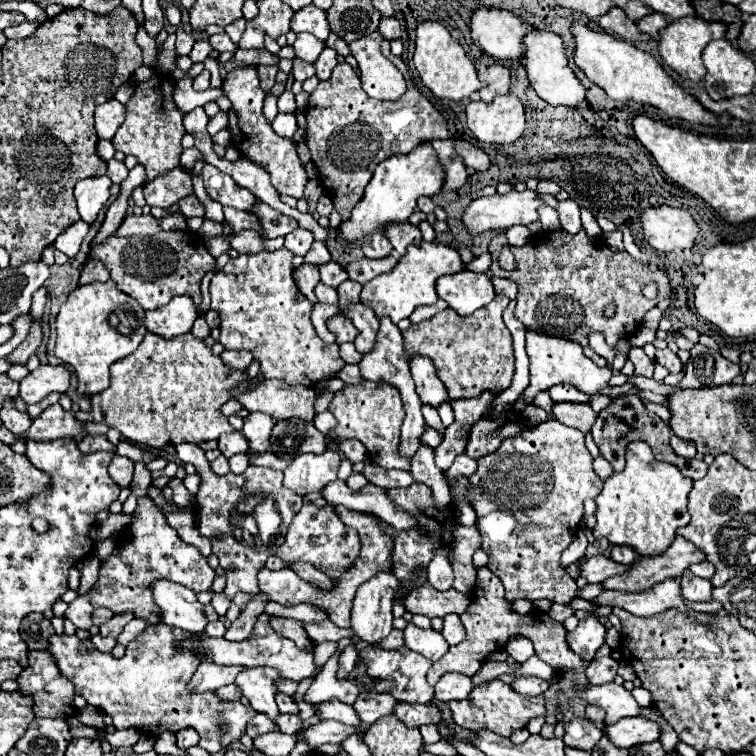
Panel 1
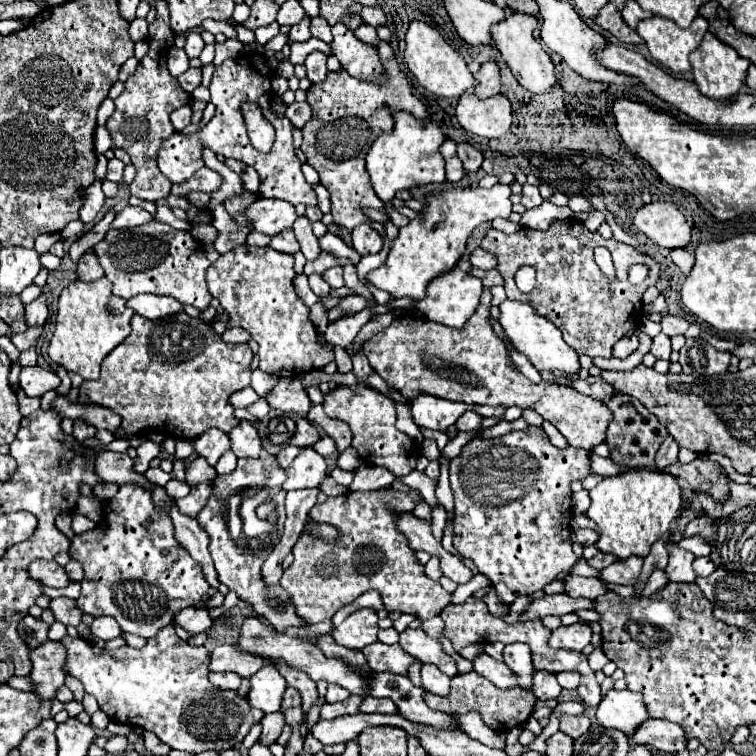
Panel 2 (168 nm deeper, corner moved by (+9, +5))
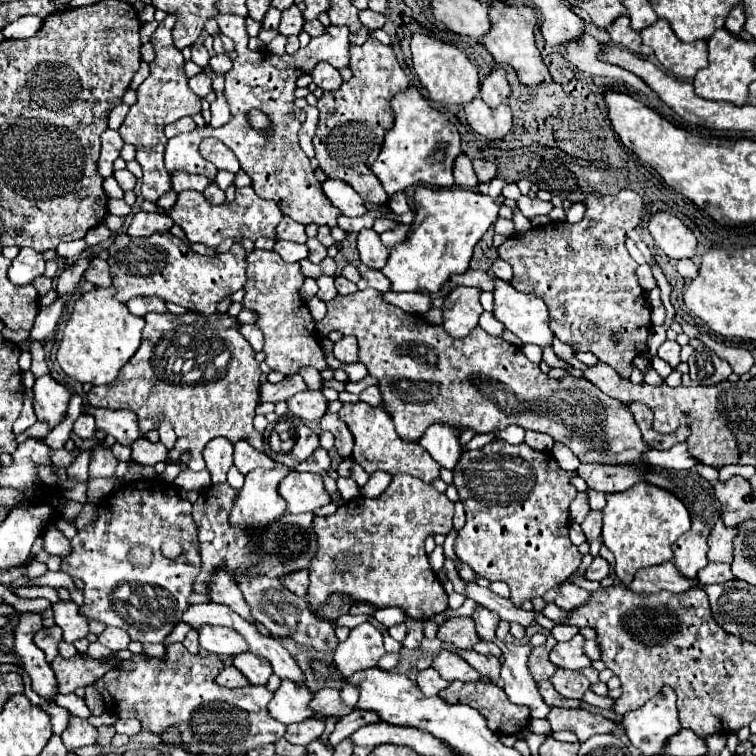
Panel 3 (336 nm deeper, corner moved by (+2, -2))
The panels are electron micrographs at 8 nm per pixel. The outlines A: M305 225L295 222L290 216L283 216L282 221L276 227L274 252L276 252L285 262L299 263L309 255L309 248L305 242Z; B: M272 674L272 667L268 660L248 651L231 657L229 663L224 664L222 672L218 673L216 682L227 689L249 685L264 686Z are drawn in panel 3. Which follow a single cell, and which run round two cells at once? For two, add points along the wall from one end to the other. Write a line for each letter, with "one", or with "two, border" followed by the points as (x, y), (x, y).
A: two, border (277, 240), (291, 241), (304, 243)
B: two, border (229, 663), (248, 680), (249, 684)

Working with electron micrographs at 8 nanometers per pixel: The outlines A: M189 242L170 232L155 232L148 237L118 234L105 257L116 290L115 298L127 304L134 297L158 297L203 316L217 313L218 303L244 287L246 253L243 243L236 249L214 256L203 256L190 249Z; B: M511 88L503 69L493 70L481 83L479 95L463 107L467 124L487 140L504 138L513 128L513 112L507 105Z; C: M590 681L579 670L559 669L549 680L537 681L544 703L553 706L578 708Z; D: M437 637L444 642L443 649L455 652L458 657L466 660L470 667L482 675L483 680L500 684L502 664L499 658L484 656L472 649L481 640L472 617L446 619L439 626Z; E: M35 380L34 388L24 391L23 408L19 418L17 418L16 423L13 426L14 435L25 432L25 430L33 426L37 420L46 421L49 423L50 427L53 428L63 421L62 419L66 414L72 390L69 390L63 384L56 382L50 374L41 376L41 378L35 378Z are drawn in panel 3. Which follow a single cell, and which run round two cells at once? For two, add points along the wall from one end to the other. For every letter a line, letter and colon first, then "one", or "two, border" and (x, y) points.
A: one
B: two, border (479, 94), (491, 107), (503, 102), (506, 103)
C: two, border (549, 680), (561, 695), (580, 699)
D: two, border (444, 643), (447, 641), (461, 649), (471, 649)
E: two, border (33, 389), (32, 406), (37, 419)

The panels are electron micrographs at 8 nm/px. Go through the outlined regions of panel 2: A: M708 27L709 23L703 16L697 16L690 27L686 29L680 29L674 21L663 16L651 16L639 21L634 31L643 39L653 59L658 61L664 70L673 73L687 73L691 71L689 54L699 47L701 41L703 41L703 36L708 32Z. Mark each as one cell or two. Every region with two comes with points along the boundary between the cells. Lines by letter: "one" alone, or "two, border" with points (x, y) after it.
A: one

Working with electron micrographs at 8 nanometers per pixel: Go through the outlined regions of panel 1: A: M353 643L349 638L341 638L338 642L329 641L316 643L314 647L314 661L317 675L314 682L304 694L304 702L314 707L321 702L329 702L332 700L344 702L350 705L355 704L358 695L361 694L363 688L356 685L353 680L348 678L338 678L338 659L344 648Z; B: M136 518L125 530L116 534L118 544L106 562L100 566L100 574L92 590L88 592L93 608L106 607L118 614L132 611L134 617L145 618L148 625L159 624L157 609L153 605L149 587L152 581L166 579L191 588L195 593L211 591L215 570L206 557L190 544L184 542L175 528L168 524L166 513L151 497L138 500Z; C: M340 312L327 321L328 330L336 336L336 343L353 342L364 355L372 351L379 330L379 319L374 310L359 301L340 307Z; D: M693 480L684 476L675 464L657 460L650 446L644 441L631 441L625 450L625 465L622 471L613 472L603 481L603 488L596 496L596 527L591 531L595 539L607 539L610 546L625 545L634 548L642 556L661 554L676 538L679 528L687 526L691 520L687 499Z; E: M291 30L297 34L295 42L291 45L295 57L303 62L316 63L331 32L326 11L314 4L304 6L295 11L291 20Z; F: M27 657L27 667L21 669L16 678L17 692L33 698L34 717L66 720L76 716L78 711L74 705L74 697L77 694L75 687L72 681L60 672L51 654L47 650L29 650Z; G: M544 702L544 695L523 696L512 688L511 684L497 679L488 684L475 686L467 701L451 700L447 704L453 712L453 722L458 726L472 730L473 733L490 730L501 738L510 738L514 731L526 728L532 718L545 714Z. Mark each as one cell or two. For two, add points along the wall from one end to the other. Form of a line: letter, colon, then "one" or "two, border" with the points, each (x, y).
A: two, border (338, 642), (336, 650), (318, 671)
B: one
C: two, border (340, 313), (343, 313), (358, 330), (353, 341)
D: one
E: two, border (297, 34), (299, 32), (309, 32), (324, 41)
F: one
G: one

